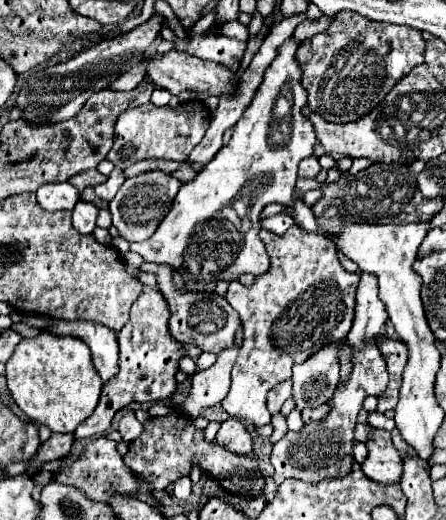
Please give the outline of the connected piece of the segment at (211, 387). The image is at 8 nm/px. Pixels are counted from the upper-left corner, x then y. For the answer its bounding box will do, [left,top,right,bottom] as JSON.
[179,326,243,418]

